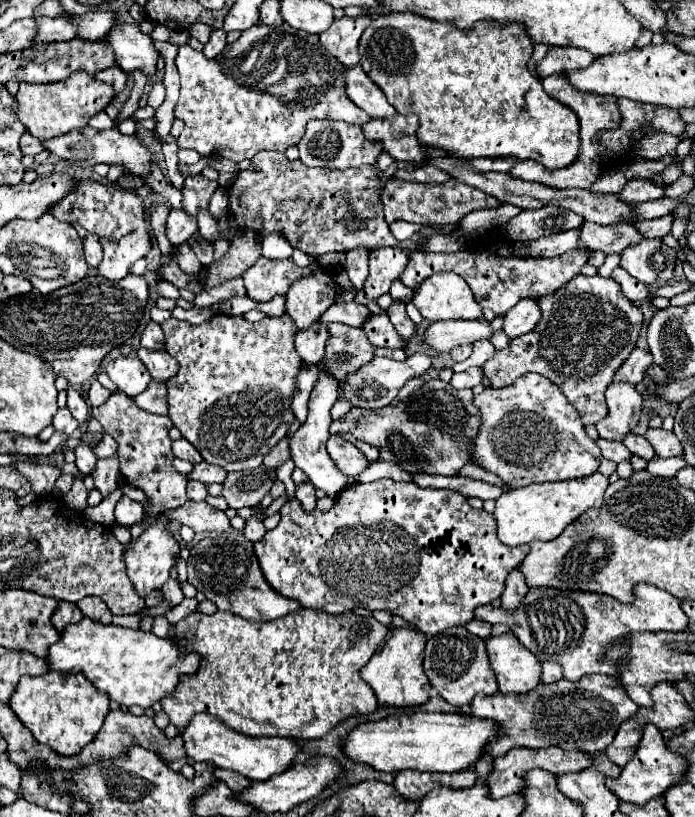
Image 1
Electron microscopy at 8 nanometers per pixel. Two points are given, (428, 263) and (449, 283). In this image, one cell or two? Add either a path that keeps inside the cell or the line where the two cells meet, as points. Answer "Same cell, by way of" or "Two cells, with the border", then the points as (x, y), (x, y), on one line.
Two cells, with the border (416, 290), (432, 274), (440, 272), (456, 273), (466, 280), (474, 296)

